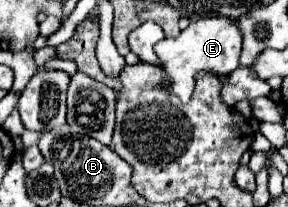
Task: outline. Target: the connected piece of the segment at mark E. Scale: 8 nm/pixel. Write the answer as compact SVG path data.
M223 16L201 18L189 24L177 38L163 38L155 44L155 54L161 60L161 68L165 72L167 84L163 86L167 92L187 102L195 88L195 76L199 72L209 72L215 76L231 74L239 66L239 52L241 52L241 34L237 30L235 20Z

